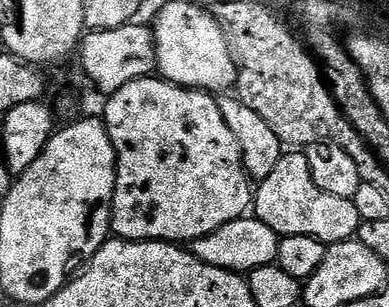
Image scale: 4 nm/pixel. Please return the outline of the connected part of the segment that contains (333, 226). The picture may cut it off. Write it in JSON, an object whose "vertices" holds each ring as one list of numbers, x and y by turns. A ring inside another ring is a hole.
{"vertices":[[297,149,282,154,275,170,256,184,255,215,279,237,315,237,326,245,354,238,362,224,359,209,355,209,352,199,331,197,331,193,323,193,323,189,315,185,311,165,307,165,307,157]]}

